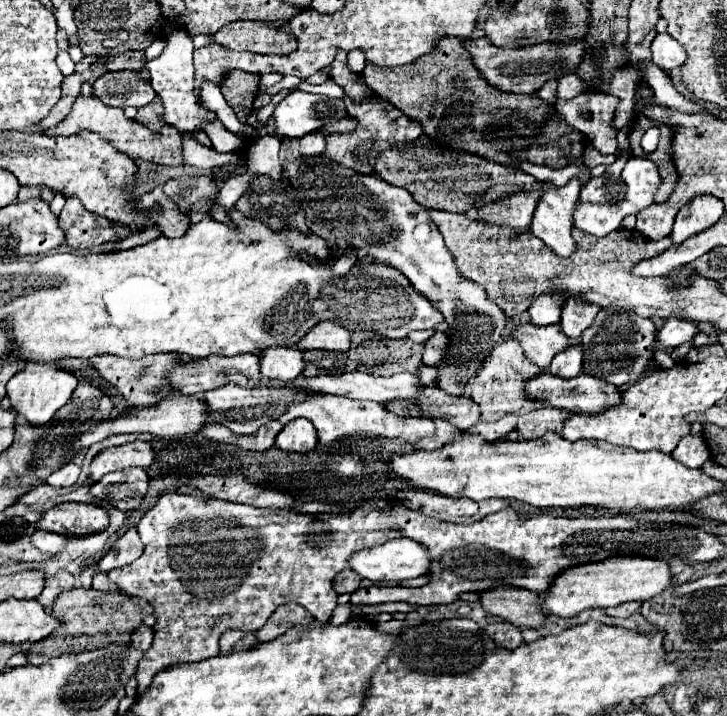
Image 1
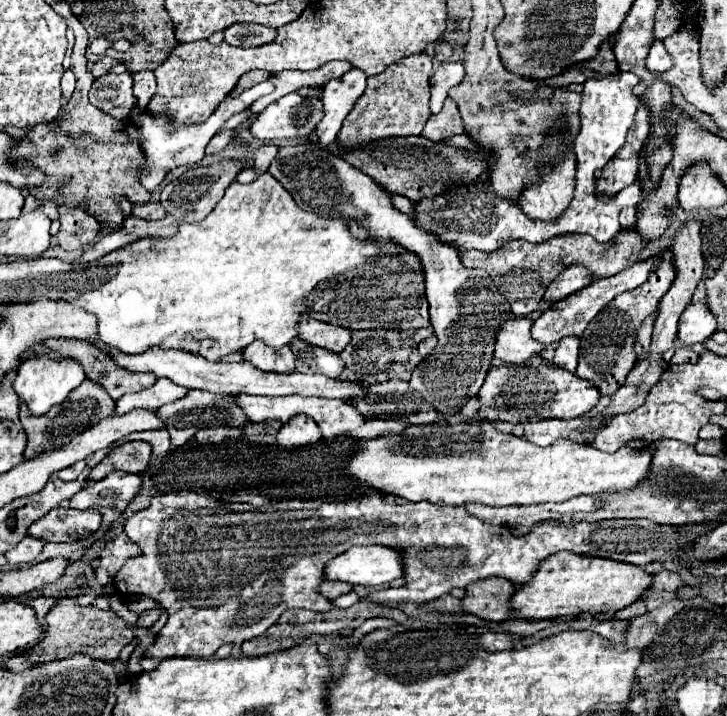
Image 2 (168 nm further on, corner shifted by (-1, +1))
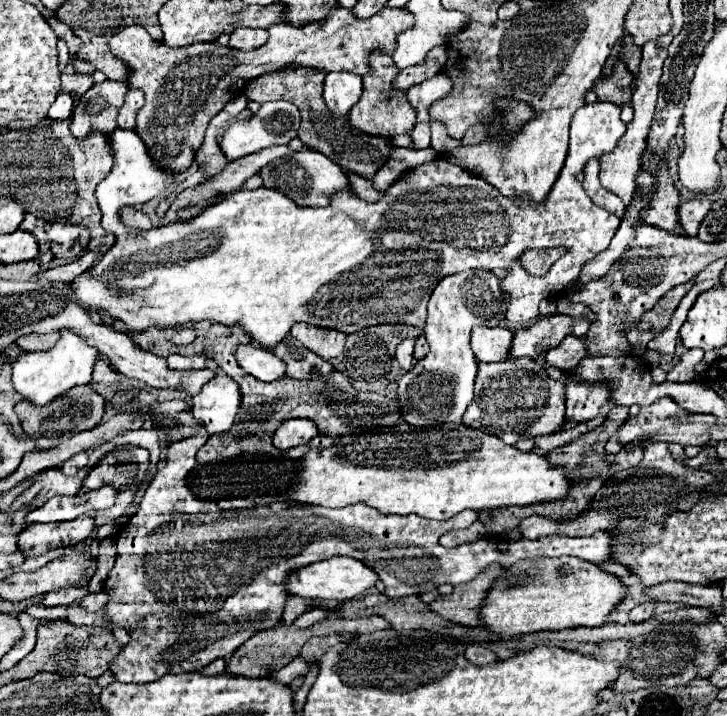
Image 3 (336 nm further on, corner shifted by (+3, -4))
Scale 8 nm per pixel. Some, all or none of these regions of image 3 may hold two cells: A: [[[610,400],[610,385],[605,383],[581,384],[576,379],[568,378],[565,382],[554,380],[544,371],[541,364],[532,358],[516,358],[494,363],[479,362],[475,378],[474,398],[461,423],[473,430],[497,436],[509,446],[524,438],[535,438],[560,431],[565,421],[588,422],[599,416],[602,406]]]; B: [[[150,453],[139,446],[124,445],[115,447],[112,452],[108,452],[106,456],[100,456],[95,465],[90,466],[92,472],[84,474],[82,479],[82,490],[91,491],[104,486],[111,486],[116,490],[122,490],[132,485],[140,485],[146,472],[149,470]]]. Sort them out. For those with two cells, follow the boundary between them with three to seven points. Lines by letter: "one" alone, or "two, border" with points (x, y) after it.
A: two, border (564, 382), (564, 417), (566, 420)
B: one

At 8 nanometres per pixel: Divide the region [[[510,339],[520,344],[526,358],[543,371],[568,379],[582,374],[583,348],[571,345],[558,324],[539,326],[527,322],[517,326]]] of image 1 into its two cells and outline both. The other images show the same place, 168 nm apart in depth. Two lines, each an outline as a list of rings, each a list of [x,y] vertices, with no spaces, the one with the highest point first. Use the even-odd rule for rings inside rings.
[[[527,322],[517,326],[510,339],[520,344],[526,358],[543,371],[548,369],[556,354],[571,346],[571,339],[563,335],[558,324],[539,326]]]
[[[580,344],[571,345],[569,348],[559,352],[553,357],[548,372],[562,378],[575,378],[582,374],[583,370],[583,348]]]

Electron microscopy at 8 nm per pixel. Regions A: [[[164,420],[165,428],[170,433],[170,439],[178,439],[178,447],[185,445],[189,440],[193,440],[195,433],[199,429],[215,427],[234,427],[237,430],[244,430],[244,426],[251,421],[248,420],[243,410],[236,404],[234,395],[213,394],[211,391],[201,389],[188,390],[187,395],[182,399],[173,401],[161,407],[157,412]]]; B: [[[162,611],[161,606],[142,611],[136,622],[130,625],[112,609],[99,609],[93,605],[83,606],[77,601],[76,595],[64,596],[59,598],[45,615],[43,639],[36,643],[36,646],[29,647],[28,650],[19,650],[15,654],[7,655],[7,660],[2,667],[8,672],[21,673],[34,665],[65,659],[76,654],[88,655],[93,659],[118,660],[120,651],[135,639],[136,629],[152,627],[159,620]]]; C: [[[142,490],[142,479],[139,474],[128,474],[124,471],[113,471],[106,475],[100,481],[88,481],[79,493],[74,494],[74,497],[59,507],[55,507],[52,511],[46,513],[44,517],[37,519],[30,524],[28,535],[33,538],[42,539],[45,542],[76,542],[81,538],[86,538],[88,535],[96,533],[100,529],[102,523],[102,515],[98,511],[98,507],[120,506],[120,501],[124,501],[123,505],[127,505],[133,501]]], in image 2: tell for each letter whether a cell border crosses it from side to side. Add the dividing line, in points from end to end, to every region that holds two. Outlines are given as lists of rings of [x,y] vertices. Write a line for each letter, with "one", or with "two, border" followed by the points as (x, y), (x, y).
A: one
B: one
C: two, border (67, 503), (71, 508), (95, 508), (97, 510)

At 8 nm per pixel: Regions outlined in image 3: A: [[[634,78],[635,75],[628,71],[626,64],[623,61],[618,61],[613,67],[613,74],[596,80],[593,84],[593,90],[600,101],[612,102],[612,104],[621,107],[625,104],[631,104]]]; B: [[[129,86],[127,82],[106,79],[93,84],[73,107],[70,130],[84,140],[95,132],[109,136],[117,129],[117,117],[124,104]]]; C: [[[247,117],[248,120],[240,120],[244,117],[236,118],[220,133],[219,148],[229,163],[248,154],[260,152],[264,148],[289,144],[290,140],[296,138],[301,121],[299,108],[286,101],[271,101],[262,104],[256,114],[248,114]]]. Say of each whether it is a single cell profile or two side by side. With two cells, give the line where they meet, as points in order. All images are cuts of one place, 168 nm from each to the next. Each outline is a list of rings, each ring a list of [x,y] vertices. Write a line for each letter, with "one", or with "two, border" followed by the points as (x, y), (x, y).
A: one
B: one
C: one

